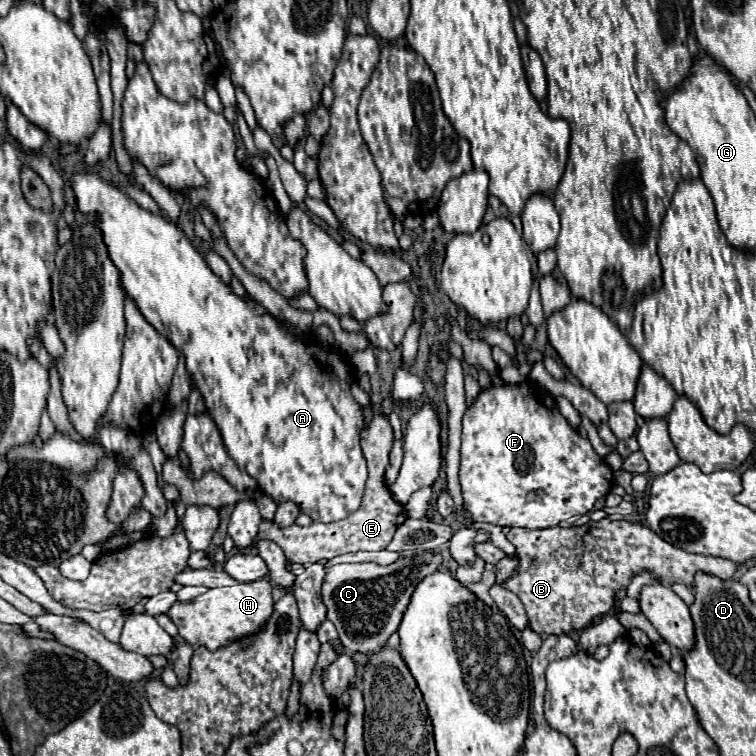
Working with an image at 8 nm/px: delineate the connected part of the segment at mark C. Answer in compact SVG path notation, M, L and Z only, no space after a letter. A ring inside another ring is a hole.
M424 551L418 555L406 555L400 557L398 561L394 561L392 565L378 565L378 563L352 563L352 565L336 565L336 567L328 567L326 577L324 577L324 585L322 585L322 599L328 607L328 619L336 625L338 633L340 633L340 641L344 645L344 649L348 649L350 653L372 653L372 651L380 651L380 647L386 645L388 637L398 629L402 615L410 603L410 597L414 593L414 589L418 587L418 583L436 573L442 565L442 555L440 553L432 553L432 551Z

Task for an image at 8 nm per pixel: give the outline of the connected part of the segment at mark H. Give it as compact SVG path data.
M260 579L260 581L248 583L248 585L238 583L232 587L208 589L204 595L196 597L194 601L188 601L188 603L176 601L174 607L168 611L168 617L174 621L180 637L186 643L190 643L194 647L204 645L206 649L216 651L224 645L230 645L236 639L260 633L272 613L274 613L272 585L268 579Z

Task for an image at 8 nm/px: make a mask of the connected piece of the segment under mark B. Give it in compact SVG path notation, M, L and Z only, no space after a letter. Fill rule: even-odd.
M626 519L612 521L588 521L582 527L562 529L510 529L508 541L522 551L518 555L516 573L502 581L506 589L516 593L530 617L530 629L538 635L558 635L586 629L598 617L610 613L614 595L626 589L630 581L642 573L652 573L660 583L682 583L694 587L694 575L698 571L716 575L720 579L732 579L738 565L722 557L706 557L682 551L658 537L650 527L642 523L628 523Z

